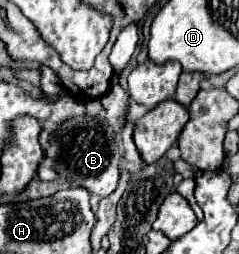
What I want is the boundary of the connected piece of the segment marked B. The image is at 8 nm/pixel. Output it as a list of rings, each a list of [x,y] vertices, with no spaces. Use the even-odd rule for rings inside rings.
[[[98,114],[96,118],[92,116],[80,116],[80,118],[70,118],[56,130],[56,134],[50,134],[50,146],[46,150],[46,158],[54,162],[54,170],[58,172],[62,182],[70,182],[72,186],[82,186],[90,194],[98,196],[110,196],[120,180],[120,162],[124,158],[122,146],[118,142],[116,130],[104,122],[104,116]],[[68,160],[72,162],[72,168],[68,170]]]

